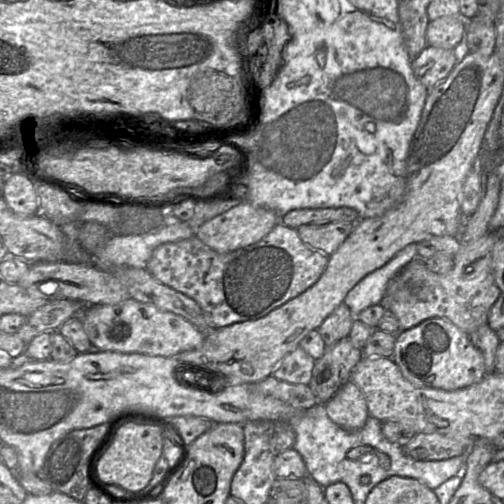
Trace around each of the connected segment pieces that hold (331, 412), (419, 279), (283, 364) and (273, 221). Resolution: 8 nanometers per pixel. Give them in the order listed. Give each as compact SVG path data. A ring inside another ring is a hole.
M352 381L346 382L325 403L328 417L347 431L362 429L369 417L364 395Z
M489 231L474 242L461 243L453 268L445 274L432 272L423 259L415 258L391 279L381 305L397 317L401 331L431 318L445 318L467 334L475 332L488 323L489 312L500 295L492 263L495 241L495 231Z
M298 346L282 359L272 375L292 384L309 384L314 364L315 359Z
M242 201L230 210L205 222L195 231L195 236L218 253L228 253L252 245L263 239L280 222L273 210Z

